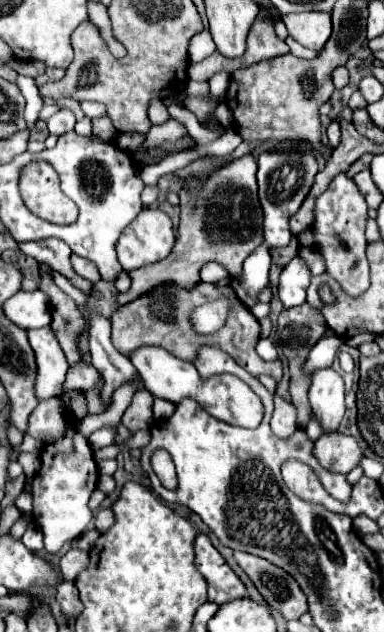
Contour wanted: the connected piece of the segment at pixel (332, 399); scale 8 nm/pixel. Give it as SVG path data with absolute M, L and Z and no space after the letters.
M333 369L315 371L309 389L309 403L313 417L321 423L323 433L331 435L339 431L339 423L345 415L345 385Z

